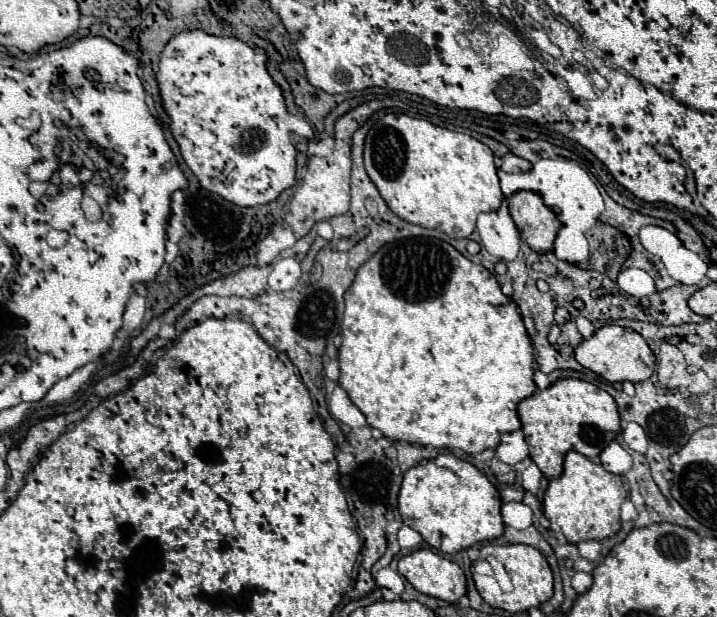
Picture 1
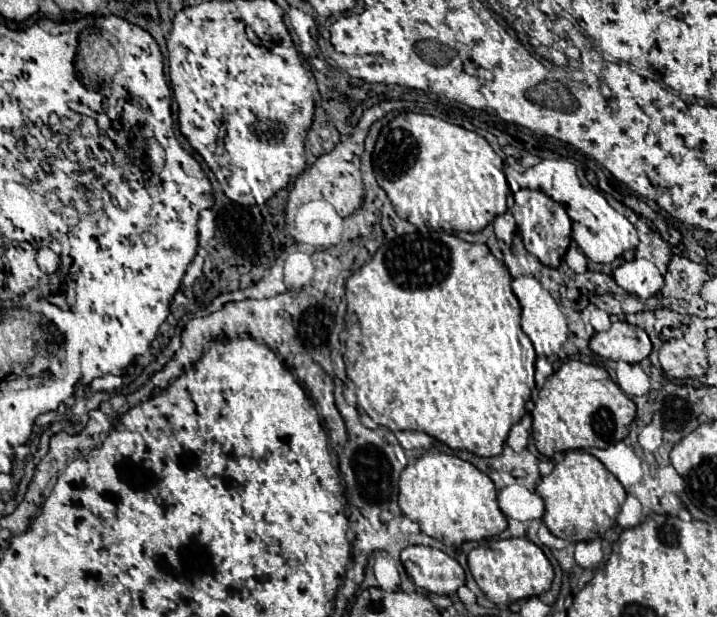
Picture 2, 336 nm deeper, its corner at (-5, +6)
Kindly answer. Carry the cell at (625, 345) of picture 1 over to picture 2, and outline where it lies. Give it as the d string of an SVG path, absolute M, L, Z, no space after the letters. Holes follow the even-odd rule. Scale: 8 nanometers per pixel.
M618 320L610 330L596 332L590 338L590 350L614 362L624 360L628 364L638 364L650 356L652 342L642 328Z

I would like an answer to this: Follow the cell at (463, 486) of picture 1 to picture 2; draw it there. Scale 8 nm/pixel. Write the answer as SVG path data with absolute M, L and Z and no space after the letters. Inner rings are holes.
M431 448L400 476L398 506L404 516L420 524L420 530L446 546L460 546L468 540L482 540L502 534L508 518L498 506L498 490L488 474L454 454Z

